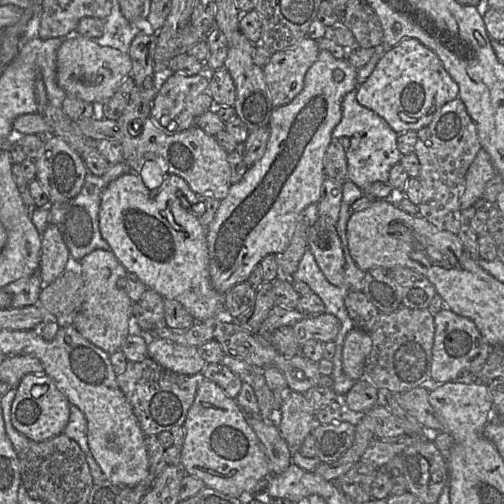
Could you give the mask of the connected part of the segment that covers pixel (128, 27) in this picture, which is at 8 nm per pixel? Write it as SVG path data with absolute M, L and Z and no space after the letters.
M115 4L111 14L103 20L104 33L99 39L92 39L102 46L116 48L128 53L131 42L146 26L145 16L130 22L122 14L119 4Z

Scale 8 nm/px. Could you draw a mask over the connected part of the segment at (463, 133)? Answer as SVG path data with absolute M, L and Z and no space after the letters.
M457 97L445 103L432 121L417 133L414 152L420 163L419 215L439 230L458 234L463 225L460 198L465 189L466 174L482 149L476 124L468 114L464 102Z

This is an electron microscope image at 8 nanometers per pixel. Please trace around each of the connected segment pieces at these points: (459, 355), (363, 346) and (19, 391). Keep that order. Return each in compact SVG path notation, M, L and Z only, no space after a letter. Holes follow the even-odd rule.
M444 307L434 315L435 336L432 349L431 379L436 384L455 381L462 374L478 372L487 360L491 349L475 323Z
M359 328L347 334L343 345L343 369L355 382L365 378L365 365L372 349L372 338Z
M26 374L16 387L16 394L11 405L11 422L21 434L29 440L42 442L61 434L68 424L70 417L70 402L59 390L51 377L43 374ZM35 385L46 385L47 391L40 397L34 398L31 389Z

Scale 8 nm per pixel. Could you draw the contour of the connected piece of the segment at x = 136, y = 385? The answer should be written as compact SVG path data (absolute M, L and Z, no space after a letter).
M149 357L141 362L128 361L125 371L116 377L145 437L157 436L161 432L170 432L173 428L184 425L198 387L204 378L202 372L195 375L174 373Z

